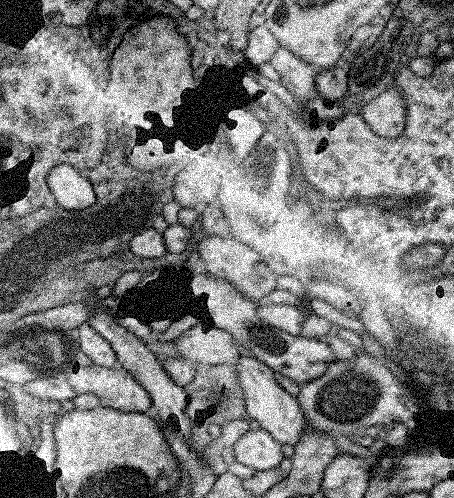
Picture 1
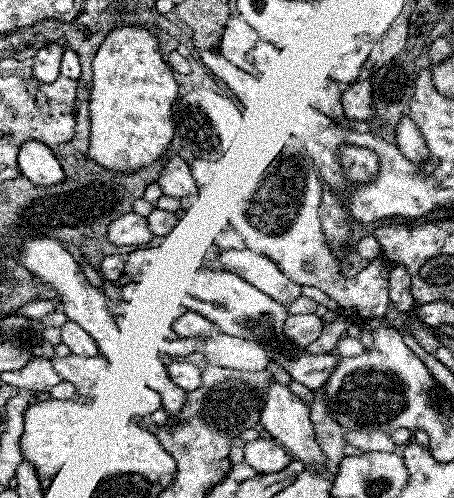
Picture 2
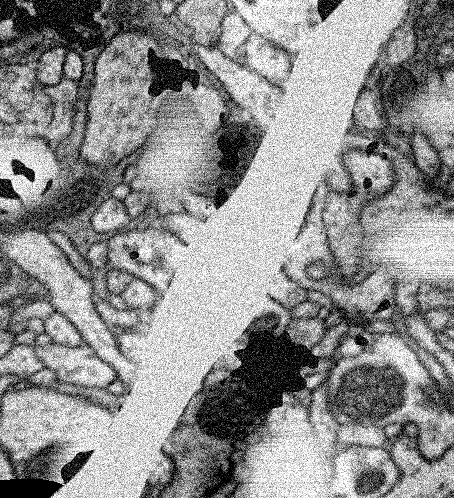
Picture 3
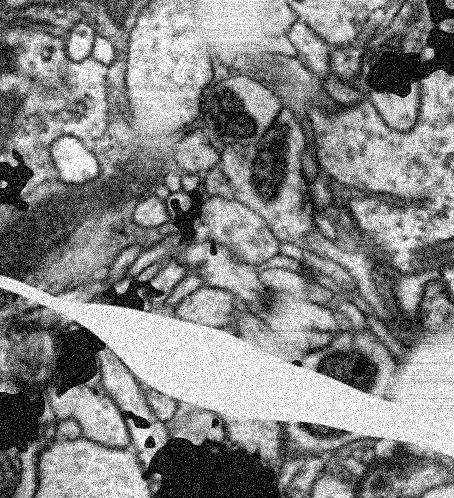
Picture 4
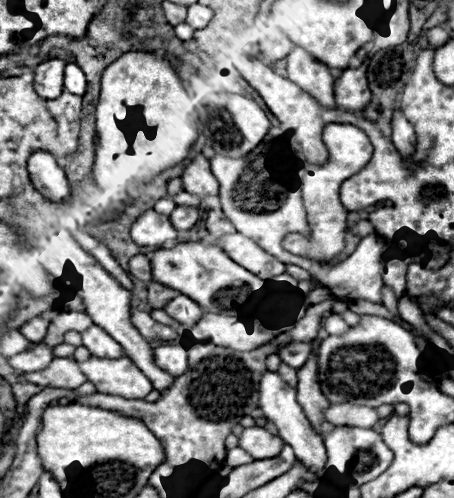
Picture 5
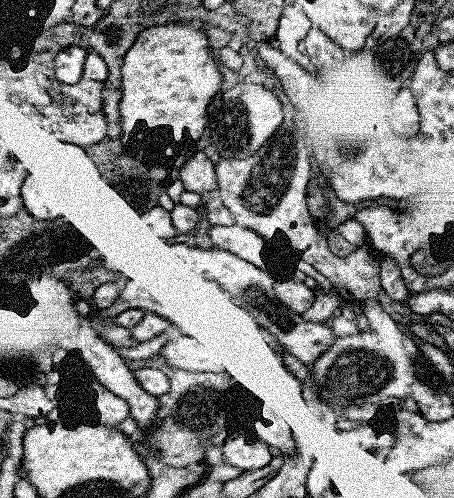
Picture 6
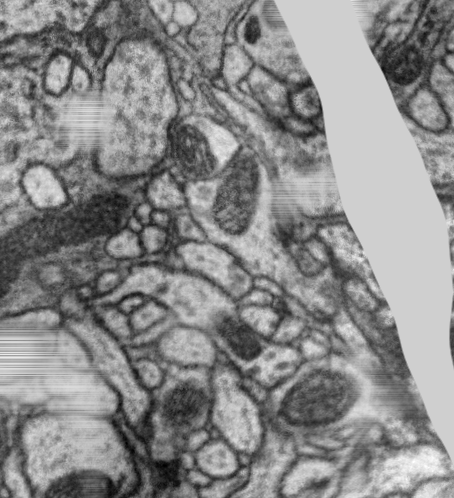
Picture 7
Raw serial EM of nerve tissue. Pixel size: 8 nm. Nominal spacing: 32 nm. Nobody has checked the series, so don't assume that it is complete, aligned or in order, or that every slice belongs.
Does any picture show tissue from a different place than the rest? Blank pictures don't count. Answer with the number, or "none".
none

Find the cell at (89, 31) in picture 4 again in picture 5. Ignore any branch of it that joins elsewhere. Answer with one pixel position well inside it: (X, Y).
(49, 77)

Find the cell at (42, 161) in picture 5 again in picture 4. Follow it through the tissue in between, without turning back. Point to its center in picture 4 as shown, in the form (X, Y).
(76, 165)

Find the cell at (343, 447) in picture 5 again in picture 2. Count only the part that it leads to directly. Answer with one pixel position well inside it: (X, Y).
(368, 481)

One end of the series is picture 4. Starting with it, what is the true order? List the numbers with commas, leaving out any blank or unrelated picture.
4, 1, 7, 6, 2, 3, 5

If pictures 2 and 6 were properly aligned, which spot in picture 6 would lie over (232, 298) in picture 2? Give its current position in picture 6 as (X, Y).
(221, 268)

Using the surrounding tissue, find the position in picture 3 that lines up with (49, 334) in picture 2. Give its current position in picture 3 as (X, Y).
(31, 323)

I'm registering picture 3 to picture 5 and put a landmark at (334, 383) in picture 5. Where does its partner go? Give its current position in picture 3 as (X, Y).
(344, 403)

